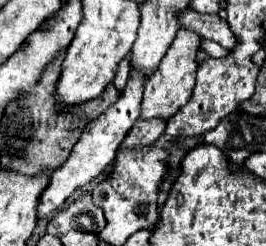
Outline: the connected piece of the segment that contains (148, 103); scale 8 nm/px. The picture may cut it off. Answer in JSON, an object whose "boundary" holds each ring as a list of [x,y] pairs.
{"boundary":[[[179,30],[171,48],[163,56],[159,68],[155,74],[151,74],[145,82],[145,92],[143,92],[143,104],[141,104],[141,120],[169,120],[185,102],[191,98],[191,90],[195,86],[195,72],[197,72],[197,48],[199,48],[201,38],[189,30]]]}

